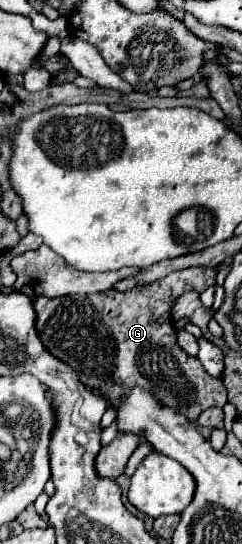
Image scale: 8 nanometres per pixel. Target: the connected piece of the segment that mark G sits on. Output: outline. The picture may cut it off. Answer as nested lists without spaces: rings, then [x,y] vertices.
[[[216,266],[214,268],[186,268],[180,272],[172,272],[166,278],[152,282],[152,284],[138,284],[132,290],[126,290],[124,294],[118,290],[108,290],[108,298],[104,292],[88,294],[88,296],[62,296],[62,298],[38,298],[34,302],[36,310],[36,332],[44,344],[44,348],[56,356],[58,360],[66,362],[70,368],[74,368],[80,376],[80,380],[104,394],[108,394],[112,400],[122,394],[122,390],[128,390],[130,386],[142,386],[150,390],[164,406],[178,406],[182,414],[190,420],[198,420],[198,416],[212,406],[224,406],[226,404],[226,388],[222,380],[212,378],[200,364],[198,358],[188,356],[176,342],[176,328],[172,324],[172,306],[178,296],[182,296],[188,290],[194,290],[202,294],[206,288],[216,284]]]

